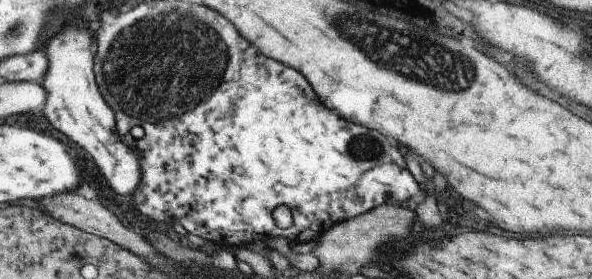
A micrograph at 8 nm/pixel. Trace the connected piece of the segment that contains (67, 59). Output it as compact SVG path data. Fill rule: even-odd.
M75 22L61 34L53 34L47 38L47 56L49 66L43 76L43 88L47 92L43 114L53 128L57 128L65 138L75 142L85 154L93 160L97 170L101 172L107 186L117 196L129 196L135 192L141 180L141 168L135 154L121 144L115 134L113 112L103 102L95 80L93 80L93 59L91 56L91 36L83 22Z

